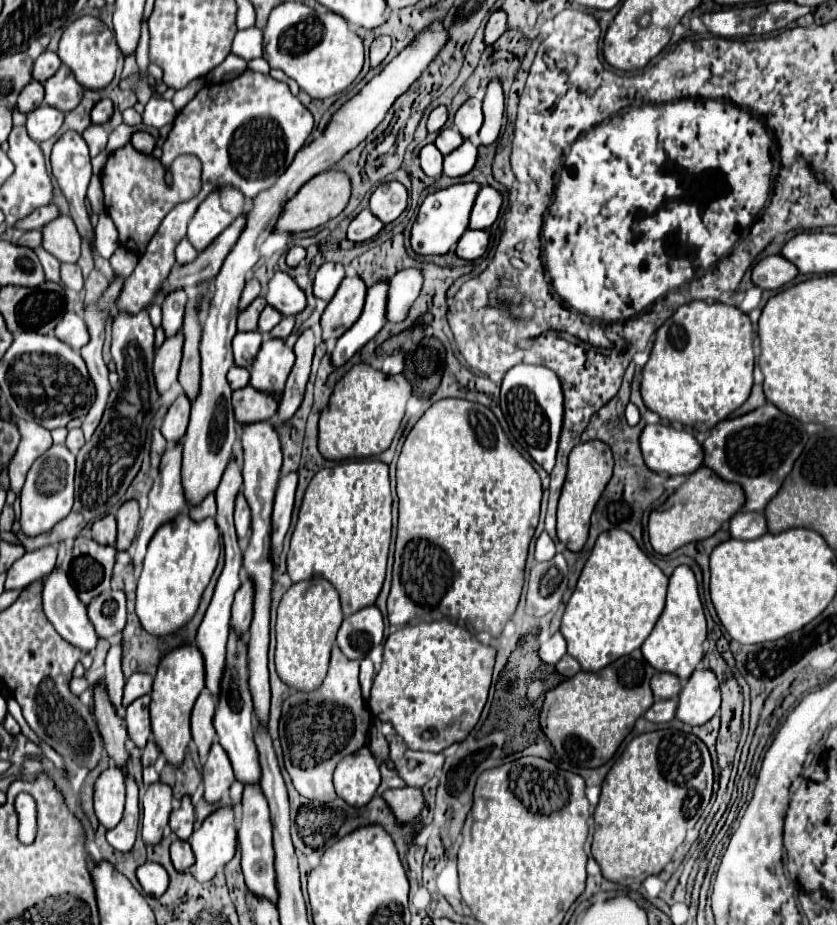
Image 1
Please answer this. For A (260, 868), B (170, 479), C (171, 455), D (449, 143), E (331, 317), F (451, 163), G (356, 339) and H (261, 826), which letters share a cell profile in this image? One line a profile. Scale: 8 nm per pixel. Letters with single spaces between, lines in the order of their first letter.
A H
B C
D
E
F
G

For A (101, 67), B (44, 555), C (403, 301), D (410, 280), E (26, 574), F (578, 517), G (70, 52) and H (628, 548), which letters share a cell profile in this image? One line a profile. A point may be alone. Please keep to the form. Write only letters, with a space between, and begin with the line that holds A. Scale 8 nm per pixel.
A G
B E
C D
F
H

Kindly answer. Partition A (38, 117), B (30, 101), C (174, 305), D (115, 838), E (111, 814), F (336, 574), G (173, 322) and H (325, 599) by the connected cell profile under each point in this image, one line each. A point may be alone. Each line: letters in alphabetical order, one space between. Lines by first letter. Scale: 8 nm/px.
A
B
C G
D
E
F
H

